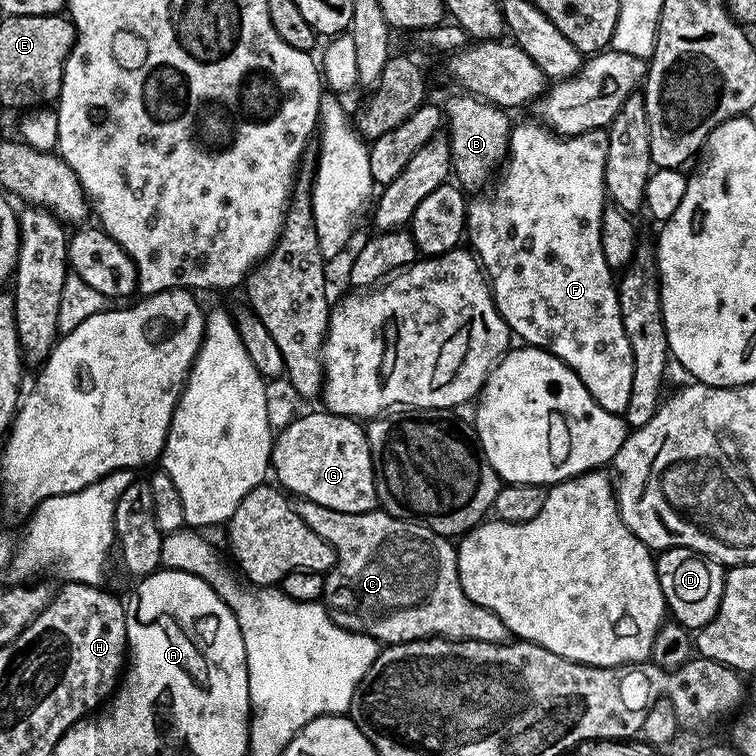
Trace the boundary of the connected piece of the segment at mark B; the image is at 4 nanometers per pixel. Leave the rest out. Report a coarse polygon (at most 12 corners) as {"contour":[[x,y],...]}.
{"contour":[[471,94],[442,104],[452,172],[480,190],[514,124]]}

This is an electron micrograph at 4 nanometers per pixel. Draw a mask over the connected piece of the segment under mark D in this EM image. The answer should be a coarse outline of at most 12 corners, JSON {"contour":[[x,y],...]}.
{"contour":[[665,548],[656,573],[671,619],[689,630],[718,614],[725,565]]}

